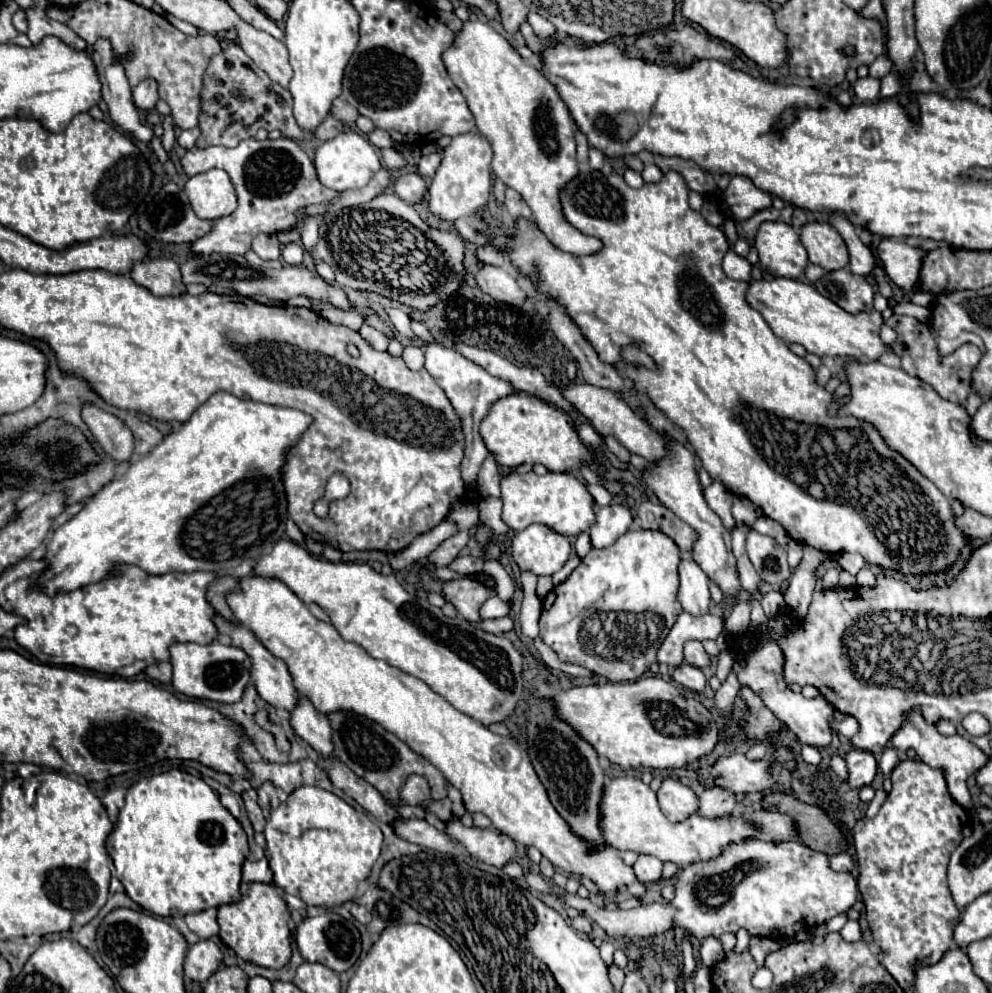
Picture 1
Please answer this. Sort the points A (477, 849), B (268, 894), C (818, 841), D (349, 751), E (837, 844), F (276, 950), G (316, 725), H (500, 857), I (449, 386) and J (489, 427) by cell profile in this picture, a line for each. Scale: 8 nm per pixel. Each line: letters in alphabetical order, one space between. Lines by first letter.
A H
B F
C E
D
G
I
J

